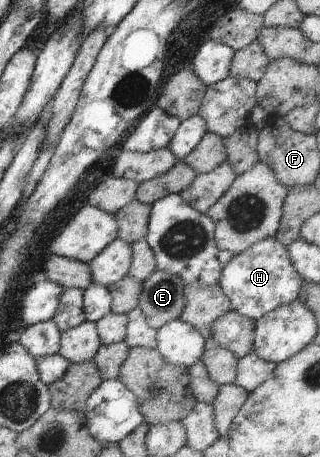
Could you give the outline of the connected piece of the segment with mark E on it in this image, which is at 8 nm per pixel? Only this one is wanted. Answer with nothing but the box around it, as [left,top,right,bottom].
[139,270,186,331]

